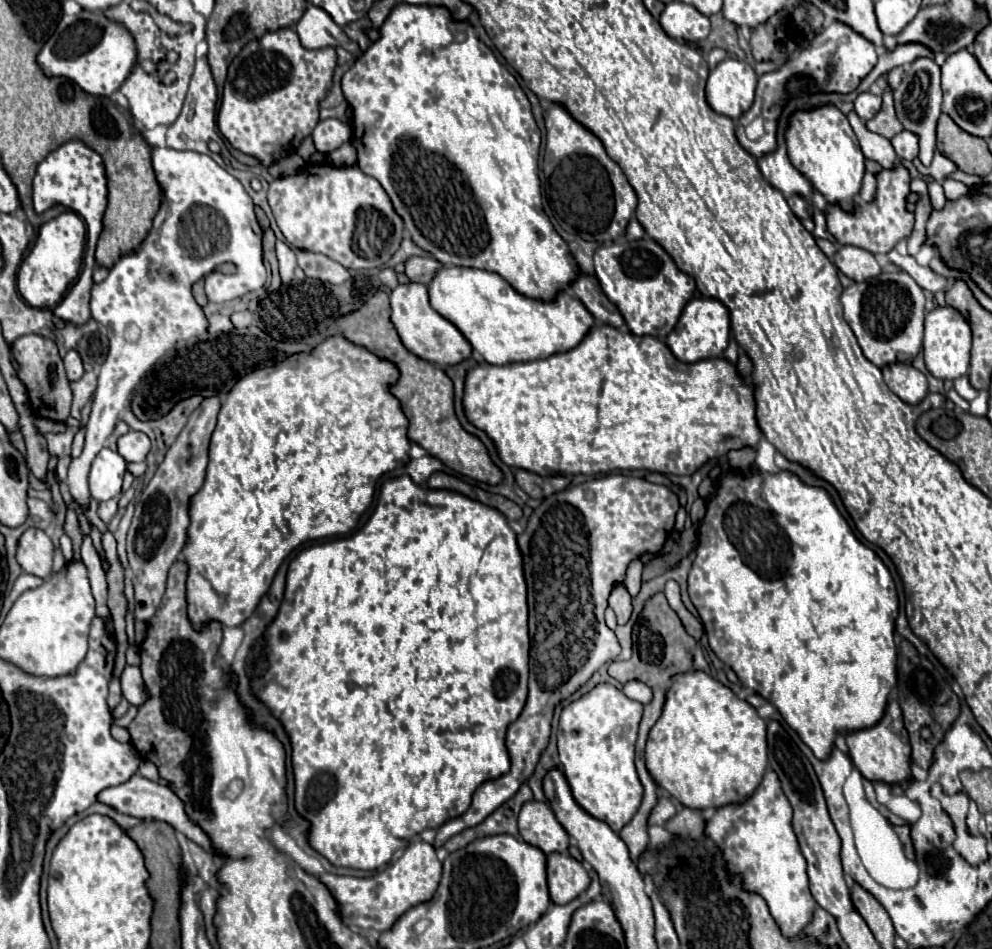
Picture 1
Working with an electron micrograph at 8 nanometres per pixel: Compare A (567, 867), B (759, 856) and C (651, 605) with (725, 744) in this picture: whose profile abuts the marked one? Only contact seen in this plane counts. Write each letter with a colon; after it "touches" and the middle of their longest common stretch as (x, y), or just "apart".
A: apart
B: touches (747, 796)
C: touches (676, 673)

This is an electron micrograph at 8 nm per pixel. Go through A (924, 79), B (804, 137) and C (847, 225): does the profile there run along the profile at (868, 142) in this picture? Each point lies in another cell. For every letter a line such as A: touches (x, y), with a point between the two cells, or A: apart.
A: apart
B: touches (856, 137)
C: touches (891, 168)

